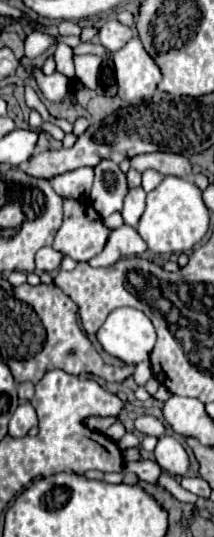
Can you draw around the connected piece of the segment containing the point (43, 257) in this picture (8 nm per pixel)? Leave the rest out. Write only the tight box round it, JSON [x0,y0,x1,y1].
[36,246,64,272]

